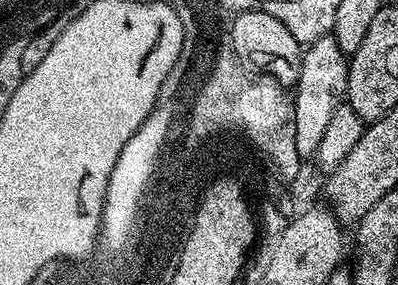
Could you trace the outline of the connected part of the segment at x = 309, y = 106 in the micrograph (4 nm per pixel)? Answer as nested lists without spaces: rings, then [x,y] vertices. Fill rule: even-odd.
[[[329,34],[318,38],[318,42],[307,45],[300,58],[300,73],[294,85],[295,145],[301,158],[315,157],[318,142],[334,110],[345,99],[348,90],[349,57],[338,46],[335,36]],[[296,91],[296,92],[295,92]]]

